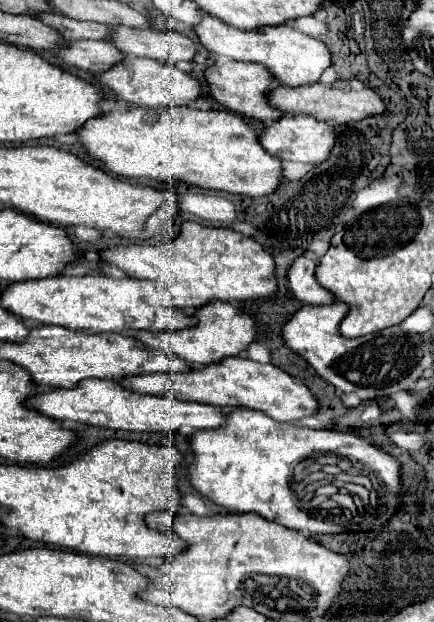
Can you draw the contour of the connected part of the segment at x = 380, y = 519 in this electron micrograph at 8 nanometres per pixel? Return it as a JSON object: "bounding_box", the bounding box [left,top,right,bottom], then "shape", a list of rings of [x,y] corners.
{"bounding_box":[187,408,401,534],"shape":[[[231,408],[231,412],[225,414],[225,426],[221,426],[217,430],[201,430],[201,432],[191,434],[189,436],[189,448],[193,452],[193,460],[187,466],[187,474],[189,474],[191,486],[197,492],[201,492],[203,496],[211,498],[215,504],[219,504],[231,512],[255,512],[259,516],[265,516],[267,520],[273,520],[273,522],[283,524],[283,526],[293,528],[293,530],[307,530],[309,534],[337,534],[337,532],[353,530],[353,524],[357,530],[379,530],[393,516],[393,512],[401,506],[401,500],[399,500],[399,490],[401,490],[399,462],[393,456],[389,456],[387,452],[375,448],[367,440],[363,440],[355,434],[349,434],[349,432],[303,428],[303,426],[295,426],[295,424],[287,424],[287,422],[275,422],[269,416],[265,416],[263,412],[255,412],[255,410],[247,410],[247,408]]]}

